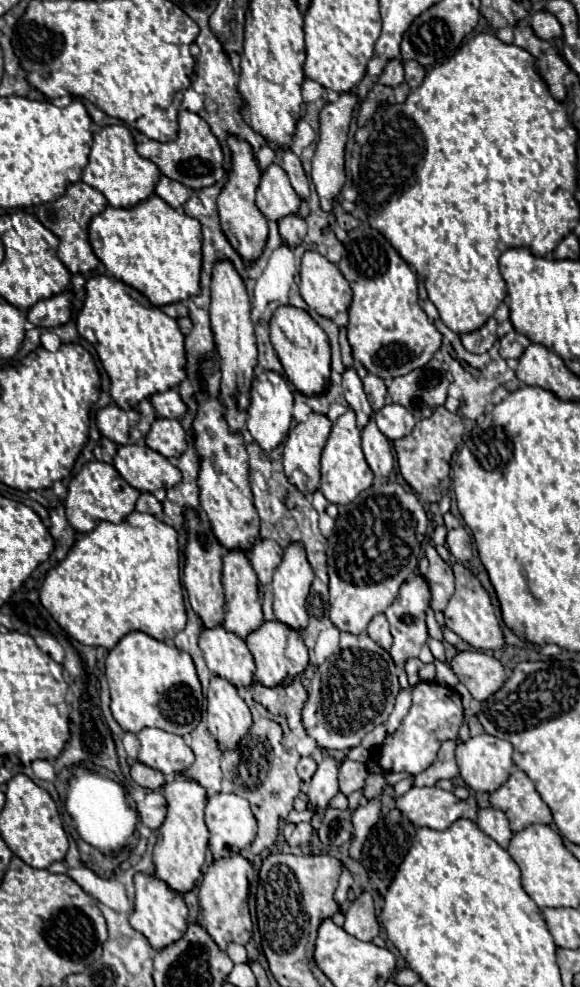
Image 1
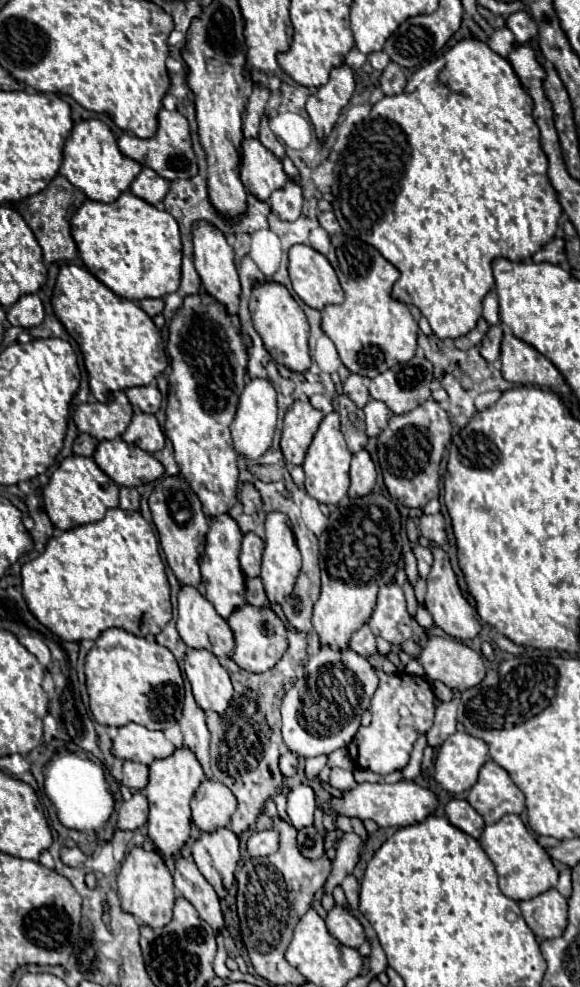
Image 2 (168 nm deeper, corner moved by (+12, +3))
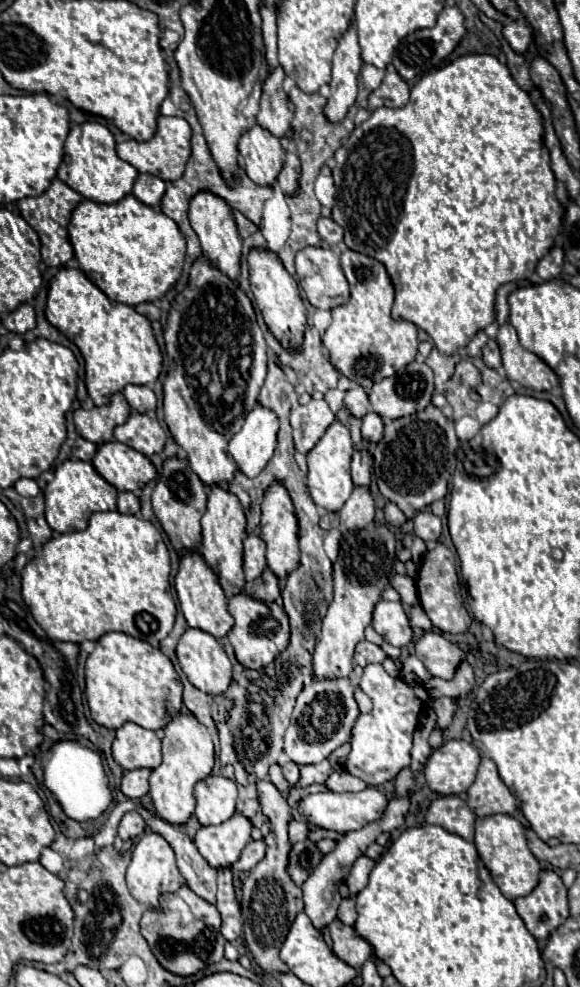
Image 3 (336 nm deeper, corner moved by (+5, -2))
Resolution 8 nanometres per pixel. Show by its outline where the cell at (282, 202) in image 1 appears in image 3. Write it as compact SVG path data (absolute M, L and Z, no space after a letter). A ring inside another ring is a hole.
M253 125L241 135L237 149L243 169L251 181L257 185L275 185L285 159L279 137L259 125Z

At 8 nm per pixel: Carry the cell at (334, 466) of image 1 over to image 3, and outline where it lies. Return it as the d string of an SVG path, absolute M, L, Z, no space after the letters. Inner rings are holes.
M333 421L331 427L325 431L325 435L317 441L317 445L307 453L307 487L313 501L319 507L325 507L327 511L339 511L343 503L349 499L353 491L353 481L349 473L351 455L353 455L353 443L349 429L339 421Z

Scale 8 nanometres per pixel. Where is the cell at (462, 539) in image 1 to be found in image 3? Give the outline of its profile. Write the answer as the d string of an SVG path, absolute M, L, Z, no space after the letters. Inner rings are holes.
M421 511L413 519L413 529L415 535L421 537L423 541L437 541L441 535L441 519L431 511Z

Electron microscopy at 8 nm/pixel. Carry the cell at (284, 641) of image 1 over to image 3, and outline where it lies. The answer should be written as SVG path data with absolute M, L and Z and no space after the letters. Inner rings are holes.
M237 593L229 597L227 605L235 621L231 631L227 633L227 639L235 649L237 661L249 669L261 669L269 665L289 643L289 619L283 607L279 607L277 603L265 603L265 601L253 599L247 593Z

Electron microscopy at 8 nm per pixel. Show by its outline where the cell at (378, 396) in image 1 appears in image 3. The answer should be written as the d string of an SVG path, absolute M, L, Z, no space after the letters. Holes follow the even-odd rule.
M361 387L349 389L349 391L345 393L345 409L347 409L353 417L361 419L361 417L369 411L369 399L367 399L367 393L365 393Z

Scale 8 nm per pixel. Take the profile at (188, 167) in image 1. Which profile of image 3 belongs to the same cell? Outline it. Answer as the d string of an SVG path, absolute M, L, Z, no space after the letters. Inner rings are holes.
M159 115L157 131L155 131L153 139L143 141L143 143L139 143L135 139L127 139L123 143L117 143L115 151L123 161L131 163L139 173L151 173L155 177L161 177L163 181L175 181L183 175L185 163L191 155L191 127L181 117Z

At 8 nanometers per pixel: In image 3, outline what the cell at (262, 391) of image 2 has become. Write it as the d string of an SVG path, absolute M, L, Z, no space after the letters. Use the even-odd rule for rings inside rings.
M261 405L247 415L243 429L229 441L229 453L241 473L255 477L265 469L277 445L277 429L277 415Z

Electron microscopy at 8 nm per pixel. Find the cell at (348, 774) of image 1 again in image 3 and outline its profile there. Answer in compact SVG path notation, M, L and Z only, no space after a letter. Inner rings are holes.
M333 771L325 781L325 787L335 793L345 793L345 791L363 791L367 789L367 783L363 783L359 777L353 777L349 771Z

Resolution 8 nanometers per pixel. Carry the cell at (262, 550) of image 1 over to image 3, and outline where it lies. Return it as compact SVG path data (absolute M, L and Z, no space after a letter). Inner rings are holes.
M247 535L243 539L243 571L245 571L245 581L257 579L263 569L267 567L265 561L265 541L257 535Z

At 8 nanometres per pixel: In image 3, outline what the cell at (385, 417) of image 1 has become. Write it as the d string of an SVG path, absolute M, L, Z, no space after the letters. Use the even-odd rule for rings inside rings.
M373 411L361 419L361 435L369 443L377 443L383 437L383 419Z

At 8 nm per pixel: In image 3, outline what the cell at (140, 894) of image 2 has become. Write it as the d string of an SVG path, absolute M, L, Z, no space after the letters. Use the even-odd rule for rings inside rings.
M147 831L139 839L139 843L133 847L131 863L127 867L127 885L129 885L131 895L151 909L159 909L161 893L173 893L183 885L183 877L179 875L179 869L175 863L175 853L173 853L171 845L159 833Z

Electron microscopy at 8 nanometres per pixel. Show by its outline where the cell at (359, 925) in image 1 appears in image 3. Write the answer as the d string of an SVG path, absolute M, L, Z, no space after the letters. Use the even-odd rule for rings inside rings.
M333 921L329 925L329 933L333 941L331 949L335 951L335 955L359 971L371 955L371 945L365 939L355 937L353 927L343 925L341 921Z

